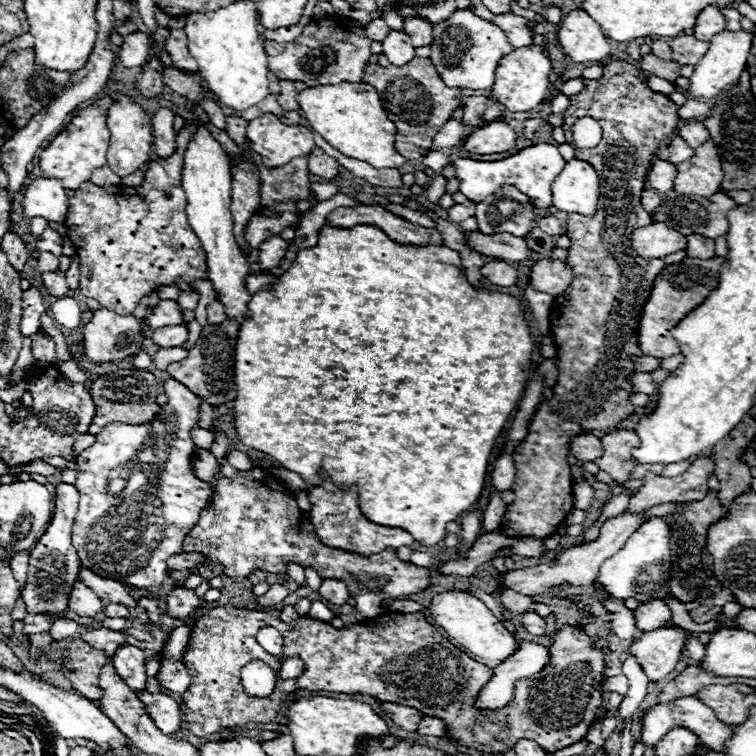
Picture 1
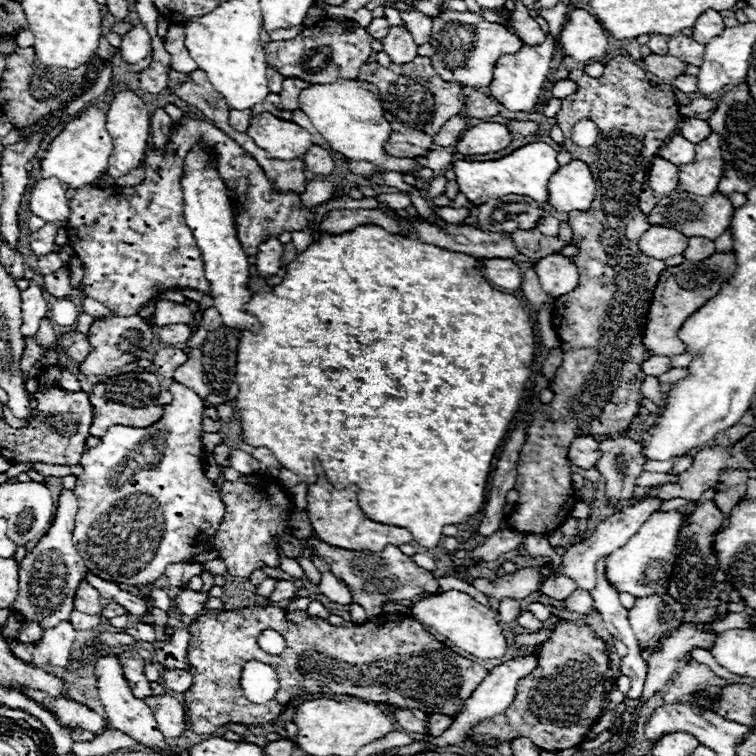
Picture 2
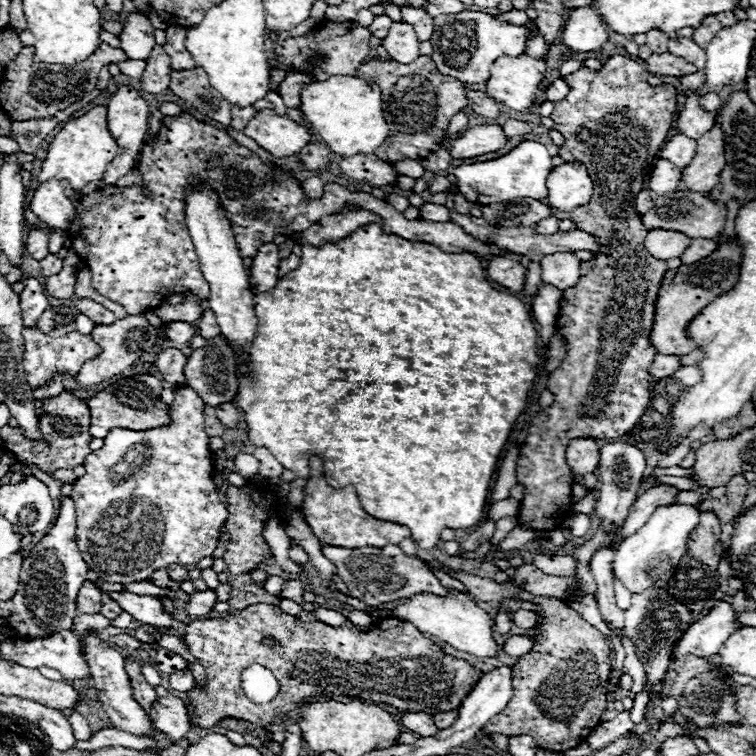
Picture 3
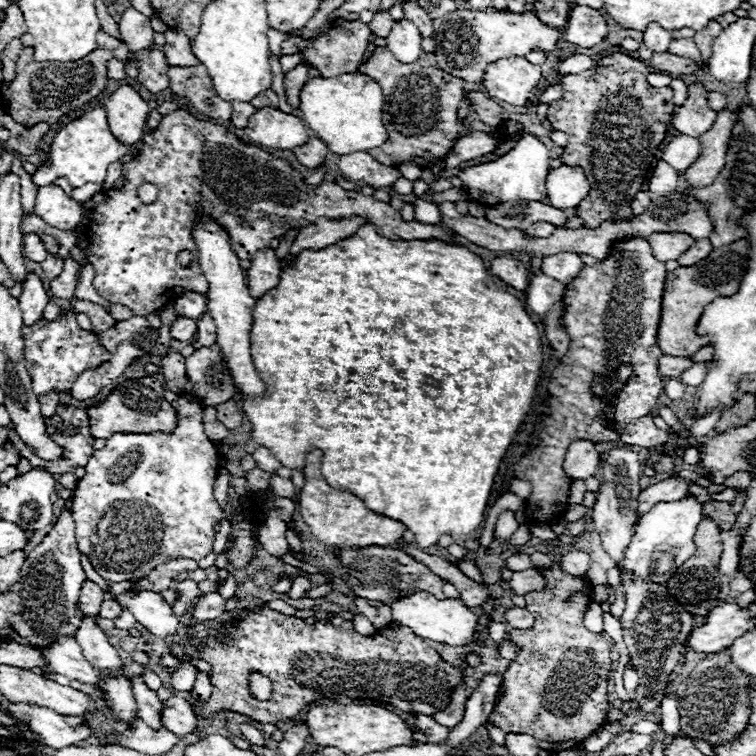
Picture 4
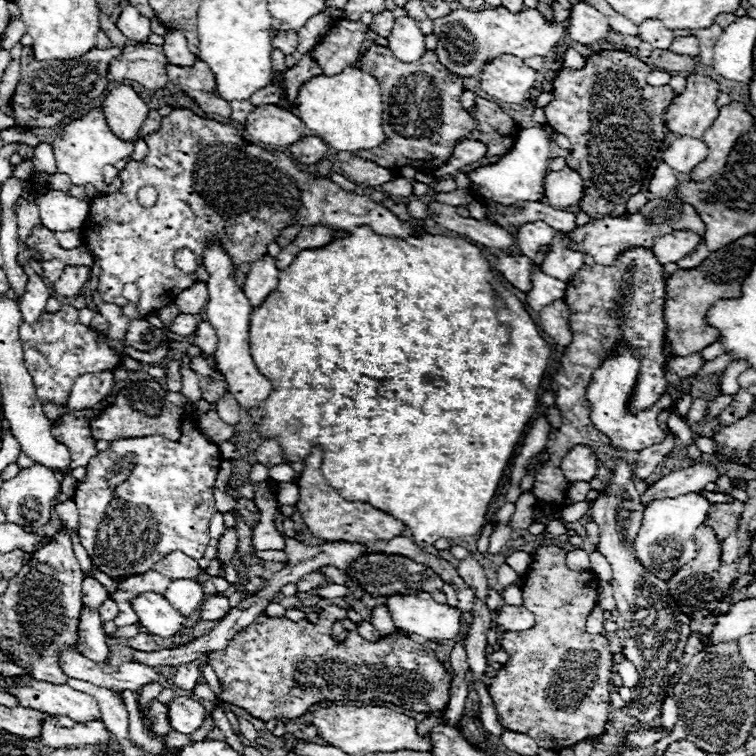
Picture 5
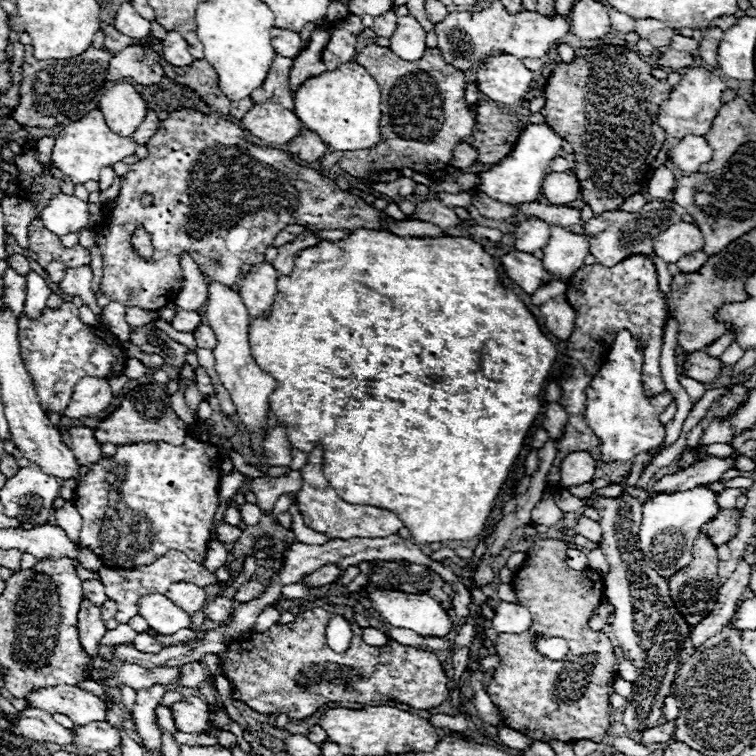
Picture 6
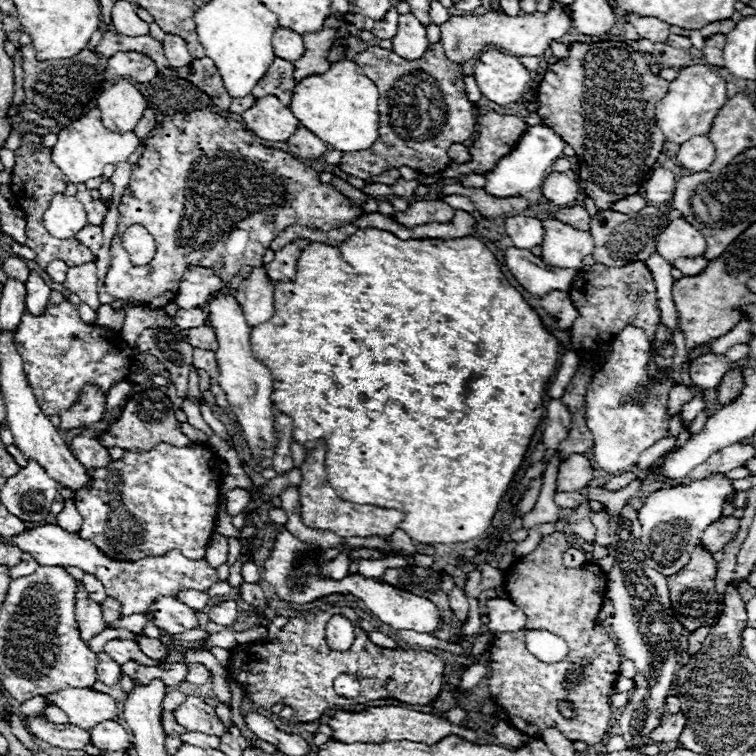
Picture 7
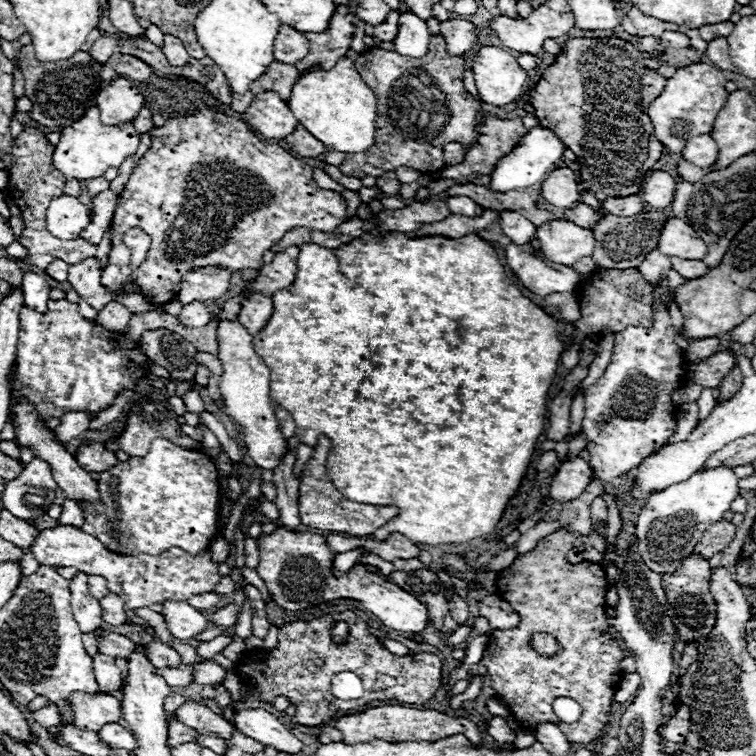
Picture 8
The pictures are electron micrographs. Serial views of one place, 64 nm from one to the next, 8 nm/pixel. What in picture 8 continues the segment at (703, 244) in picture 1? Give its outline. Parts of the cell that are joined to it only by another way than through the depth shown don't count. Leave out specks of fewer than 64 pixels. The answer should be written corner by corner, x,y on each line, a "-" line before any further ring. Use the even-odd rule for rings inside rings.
670,258
672,260
672,268
684,276
686,280
692,280
692,278
700,278
706,274
706,264
702,260
682,260
682,258

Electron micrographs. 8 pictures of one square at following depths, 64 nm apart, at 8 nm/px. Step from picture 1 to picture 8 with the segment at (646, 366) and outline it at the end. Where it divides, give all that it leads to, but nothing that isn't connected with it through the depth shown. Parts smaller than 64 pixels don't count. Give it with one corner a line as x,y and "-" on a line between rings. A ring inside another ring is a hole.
728,350
716,352
714,356
710,356
710,360
690,364
688,378
704,388
716,388
734,366
736,366
736,358

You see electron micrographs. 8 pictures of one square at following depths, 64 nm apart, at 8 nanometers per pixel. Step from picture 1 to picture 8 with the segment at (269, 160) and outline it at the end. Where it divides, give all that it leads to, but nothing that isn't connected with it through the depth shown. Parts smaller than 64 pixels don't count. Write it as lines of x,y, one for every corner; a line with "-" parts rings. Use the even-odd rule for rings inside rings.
276,92
256,94
254,102
244,112
244,120
264,138
274,140
286,138
298,126
298,120
290,112
288,104

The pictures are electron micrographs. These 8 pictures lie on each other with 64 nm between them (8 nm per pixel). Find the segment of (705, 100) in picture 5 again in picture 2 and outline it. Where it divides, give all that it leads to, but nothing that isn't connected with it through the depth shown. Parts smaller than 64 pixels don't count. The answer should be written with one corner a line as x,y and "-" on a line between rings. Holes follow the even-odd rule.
684,118
678,128
680,128
680,134
692,144
698,144
710,136
710,126
706,124
706,120
700,120
700,118

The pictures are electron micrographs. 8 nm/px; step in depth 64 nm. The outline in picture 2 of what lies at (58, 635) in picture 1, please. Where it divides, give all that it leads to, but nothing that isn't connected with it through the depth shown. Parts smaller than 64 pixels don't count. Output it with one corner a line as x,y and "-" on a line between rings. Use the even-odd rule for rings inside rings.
62,622
54,628
48,628
40,642
22,646
10,642
10,650
24,662
38,664
50,664
50,666
68,666
74,662
72,656
72,644
76,640
76,628
72,622

